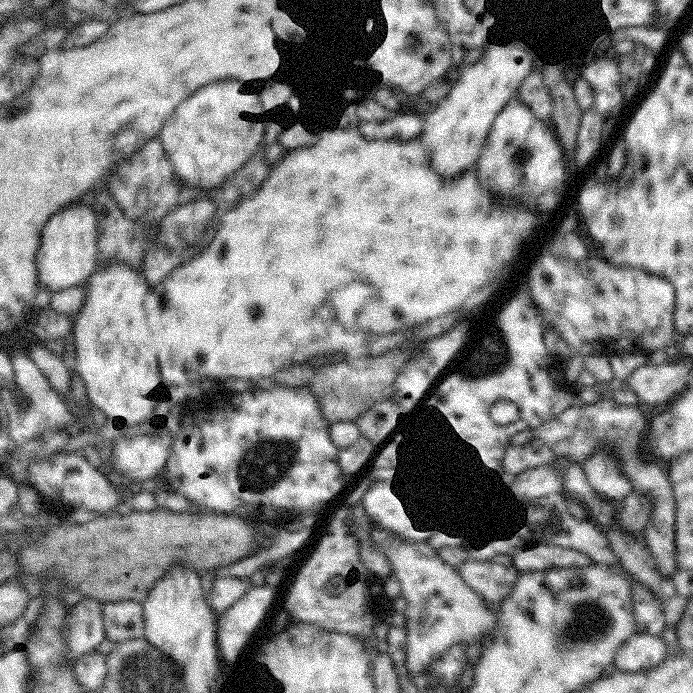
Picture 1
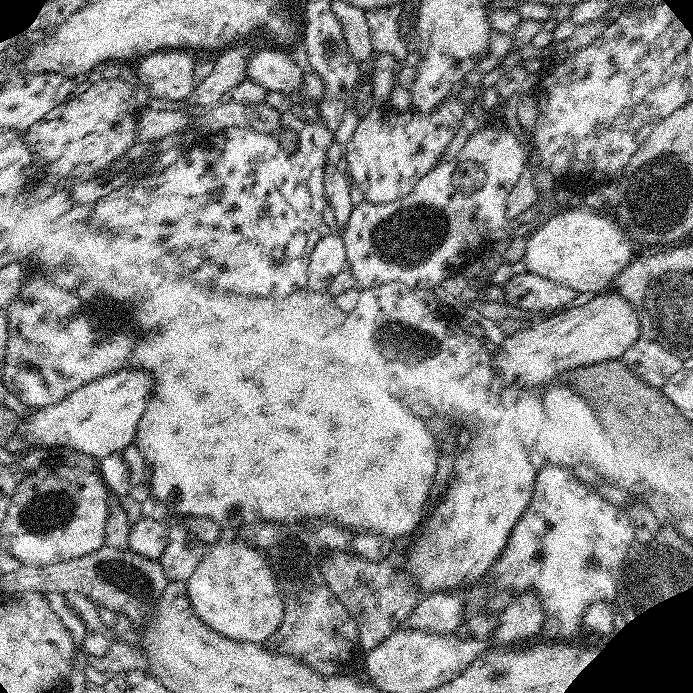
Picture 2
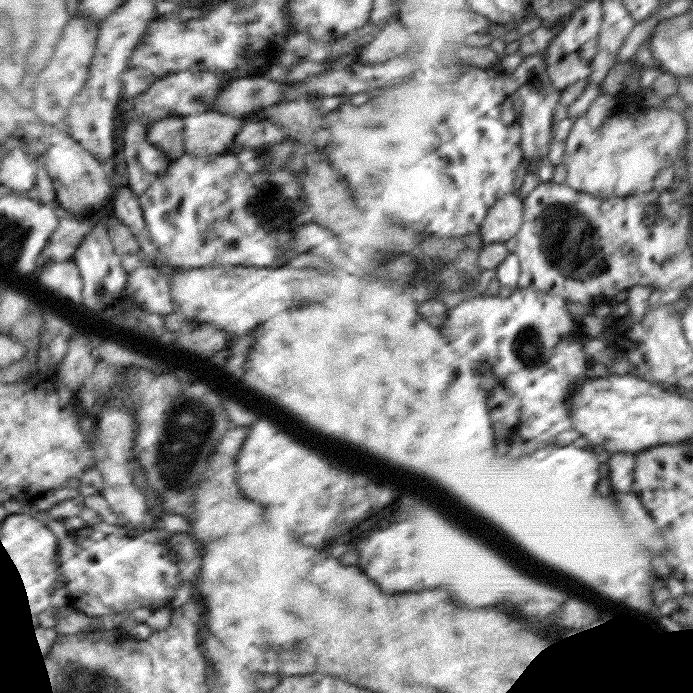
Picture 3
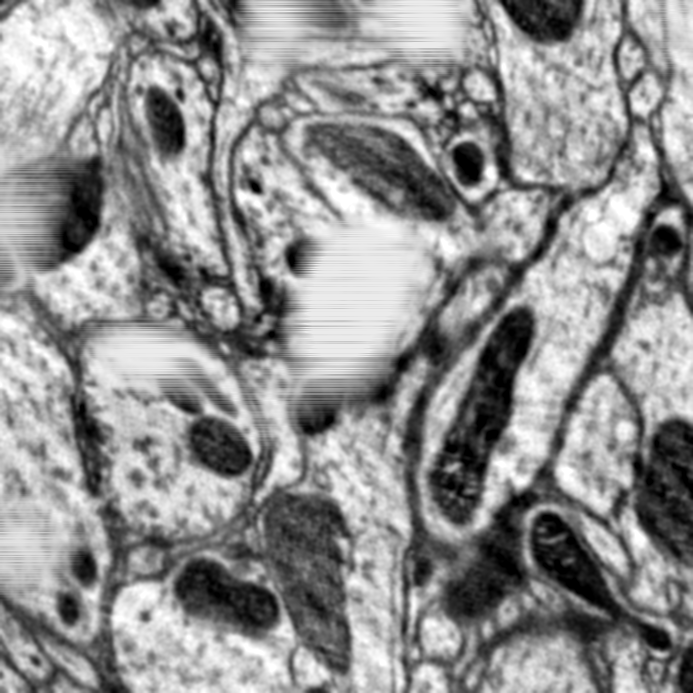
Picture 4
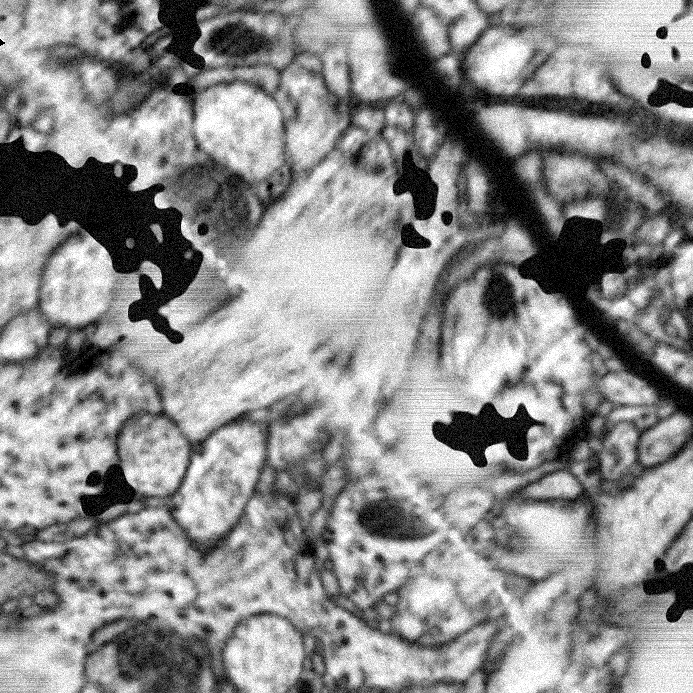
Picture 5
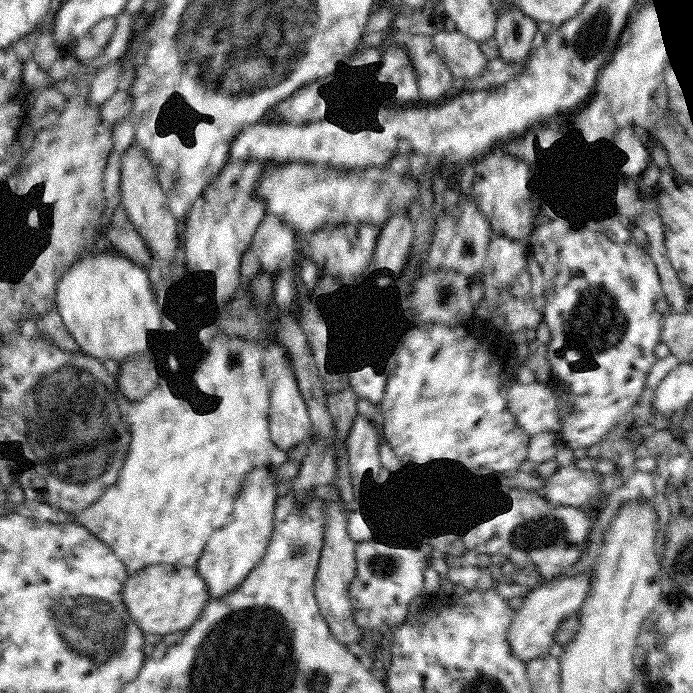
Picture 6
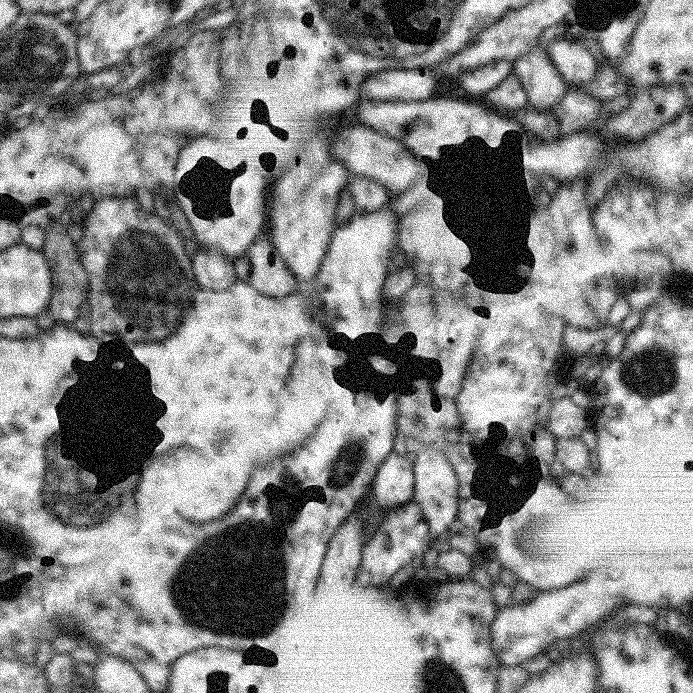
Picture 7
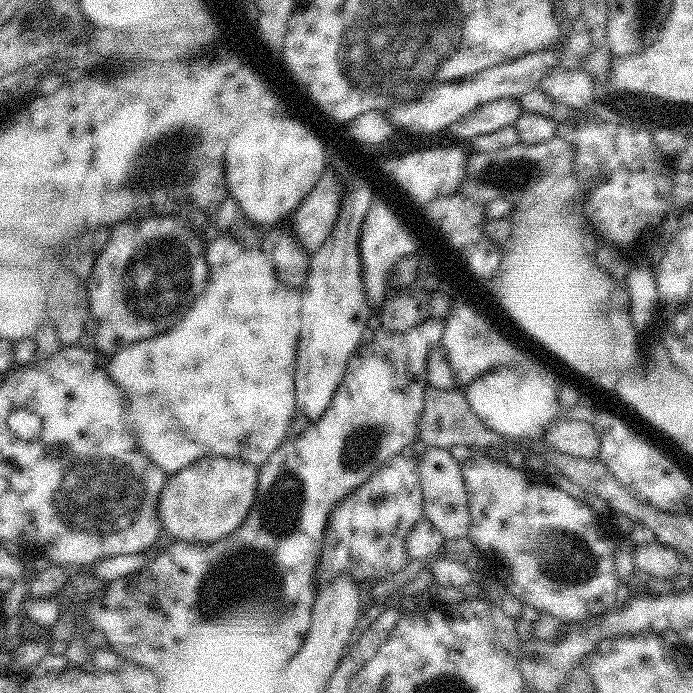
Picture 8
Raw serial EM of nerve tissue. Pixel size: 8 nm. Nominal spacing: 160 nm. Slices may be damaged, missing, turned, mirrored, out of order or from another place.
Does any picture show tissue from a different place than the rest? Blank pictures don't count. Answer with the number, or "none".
4

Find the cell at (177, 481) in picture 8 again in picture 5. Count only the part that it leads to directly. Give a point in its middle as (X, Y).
(155, 459)

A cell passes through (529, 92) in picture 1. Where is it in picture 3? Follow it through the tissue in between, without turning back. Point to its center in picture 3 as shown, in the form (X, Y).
(167, 135)

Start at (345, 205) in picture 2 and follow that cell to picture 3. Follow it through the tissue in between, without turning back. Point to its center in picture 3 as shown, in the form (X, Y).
(539, 100)

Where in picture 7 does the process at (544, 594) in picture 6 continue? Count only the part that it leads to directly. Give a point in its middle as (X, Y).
(632, 577)

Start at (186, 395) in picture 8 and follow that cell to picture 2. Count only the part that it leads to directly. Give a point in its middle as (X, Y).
(242, 423)

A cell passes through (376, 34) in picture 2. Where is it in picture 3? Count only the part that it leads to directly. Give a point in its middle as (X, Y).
(641, 0)

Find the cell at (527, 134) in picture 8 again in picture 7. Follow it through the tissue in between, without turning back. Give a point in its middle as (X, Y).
(544, 86)

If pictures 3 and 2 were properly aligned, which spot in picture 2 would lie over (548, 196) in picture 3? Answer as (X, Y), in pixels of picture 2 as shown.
(363, 206)

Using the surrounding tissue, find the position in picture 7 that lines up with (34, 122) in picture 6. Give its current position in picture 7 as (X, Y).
(189, 6)

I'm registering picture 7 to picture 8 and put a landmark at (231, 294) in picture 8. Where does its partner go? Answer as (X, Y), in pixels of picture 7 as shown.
(218, 329)

